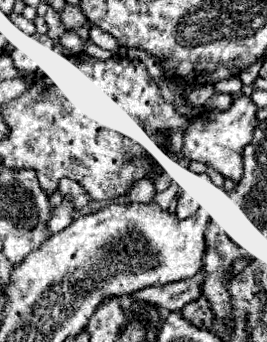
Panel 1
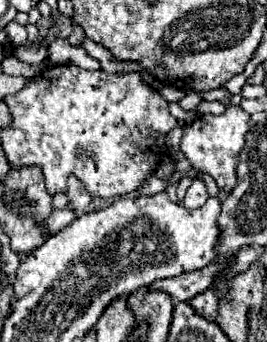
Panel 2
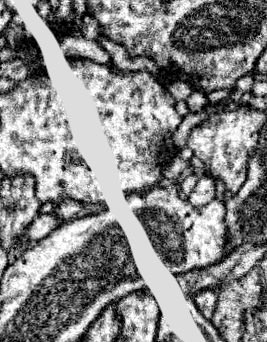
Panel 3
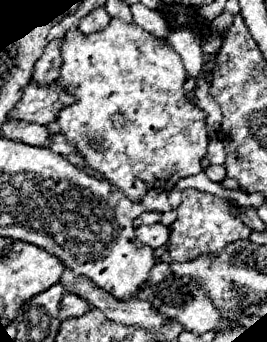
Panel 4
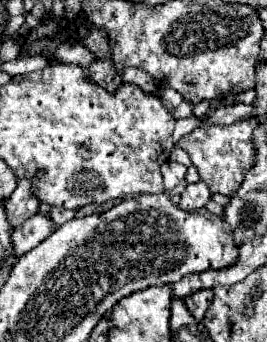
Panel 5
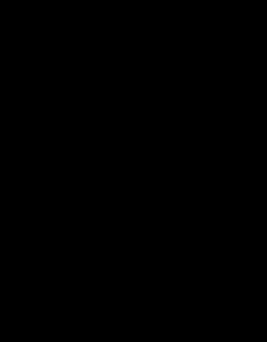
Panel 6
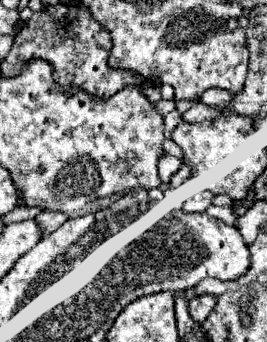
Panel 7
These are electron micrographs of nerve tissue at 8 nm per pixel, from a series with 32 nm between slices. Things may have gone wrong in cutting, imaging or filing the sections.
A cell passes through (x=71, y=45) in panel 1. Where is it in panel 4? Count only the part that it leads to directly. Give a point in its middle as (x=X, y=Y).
(x=187, y=44)

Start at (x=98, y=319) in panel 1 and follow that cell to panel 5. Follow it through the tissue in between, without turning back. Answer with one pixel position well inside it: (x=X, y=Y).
(x=98, y=341)

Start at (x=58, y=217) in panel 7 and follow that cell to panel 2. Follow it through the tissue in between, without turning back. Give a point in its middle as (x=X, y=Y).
(x=79, y=199)

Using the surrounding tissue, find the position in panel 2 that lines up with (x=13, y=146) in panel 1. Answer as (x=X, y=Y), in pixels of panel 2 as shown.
(x=21, y=138)

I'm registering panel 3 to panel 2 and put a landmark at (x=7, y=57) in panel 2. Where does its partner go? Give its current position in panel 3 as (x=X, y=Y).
(x=2, y=58)

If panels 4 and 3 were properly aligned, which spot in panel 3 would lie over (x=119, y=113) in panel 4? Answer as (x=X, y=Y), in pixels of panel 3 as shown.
(x=68, y=153)

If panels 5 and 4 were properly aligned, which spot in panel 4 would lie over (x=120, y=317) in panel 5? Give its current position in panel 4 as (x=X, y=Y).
(x=11, y=252)

